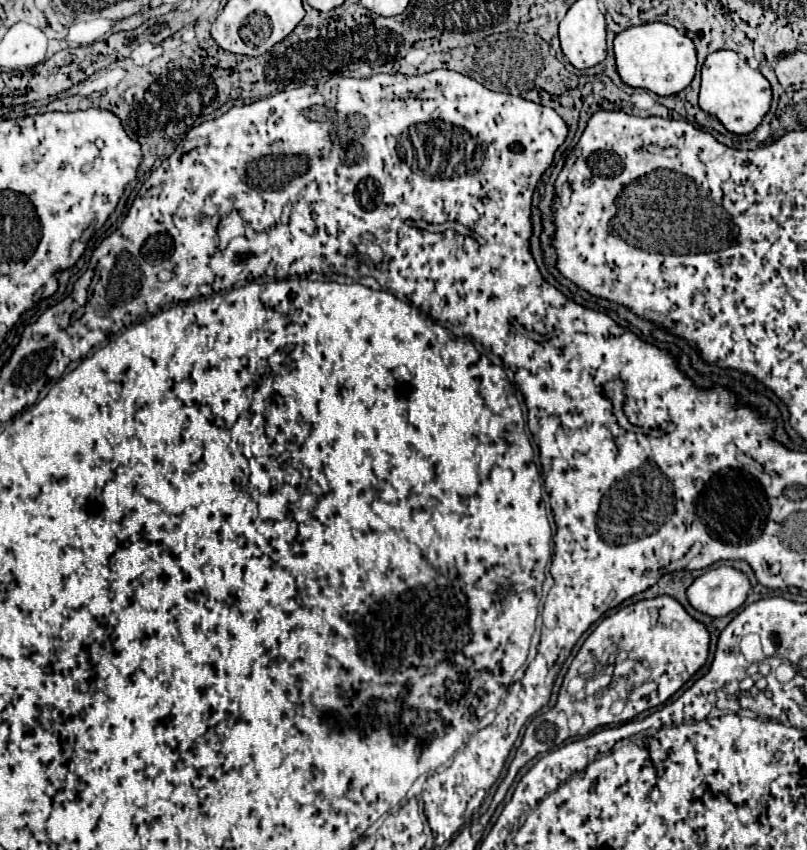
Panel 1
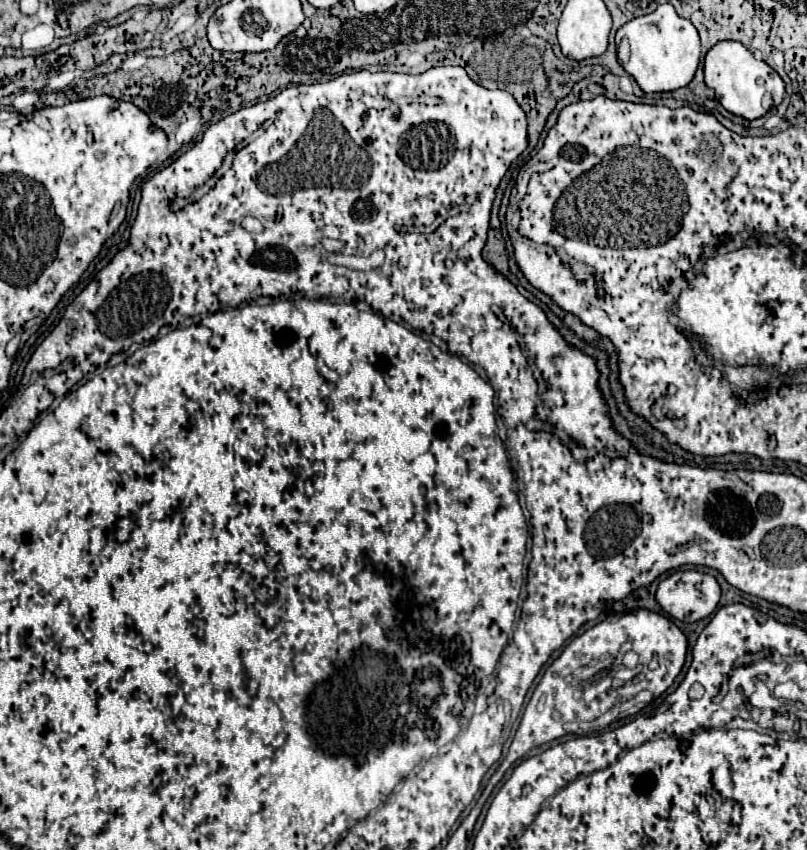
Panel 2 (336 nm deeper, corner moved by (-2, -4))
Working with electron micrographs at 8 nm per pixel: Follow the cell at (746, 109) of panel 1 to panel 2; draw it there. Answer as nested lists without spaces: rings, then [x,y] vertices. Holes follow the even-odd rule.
[[[721,41],[705,55],[705,83],[715,91],[715,99],[731,113],[743,119],[759,119],[765,115],[761,107],[763,95],[769,91],[767,81],[771,67],[765,61],[753,57],[753,53],[739,41]]]

